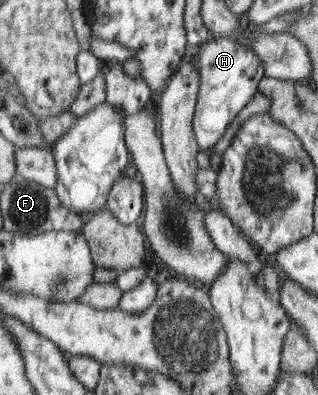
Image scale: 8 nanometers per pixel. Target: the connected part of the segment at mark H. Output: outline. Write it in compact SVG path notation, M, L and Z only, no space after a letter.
M212 37L209 42L193 49L188 58L200 78L192 125L194 136L199 149L210 149L223 137L237 113L258 92L258 83L264 77L264 66L252 51L239 45L233 38Z

